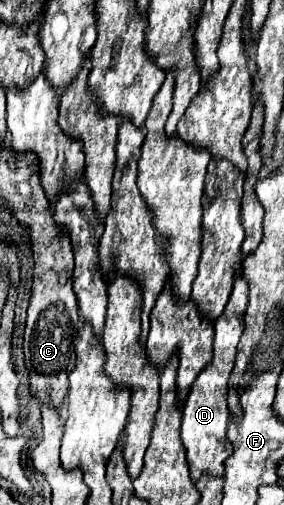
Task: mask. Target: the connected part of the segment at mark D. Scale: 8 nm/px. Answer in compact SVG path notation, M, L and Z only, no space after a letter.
M244 280L234 282L232 298L228 300L228 306L224 308L224 314L216 320L214 330L214 360L200 372L196 382L190 388L190 394L184 404L184 418L182 418L182 444L186 448L186 458L190 464L190 478L196 484L200 476L224 476L224 460L232 454L232 444L226 438L226 428L228 428L228 378L234 368L236 360L236 348L238 340L244 330L244 310L248 302L248 286Z

